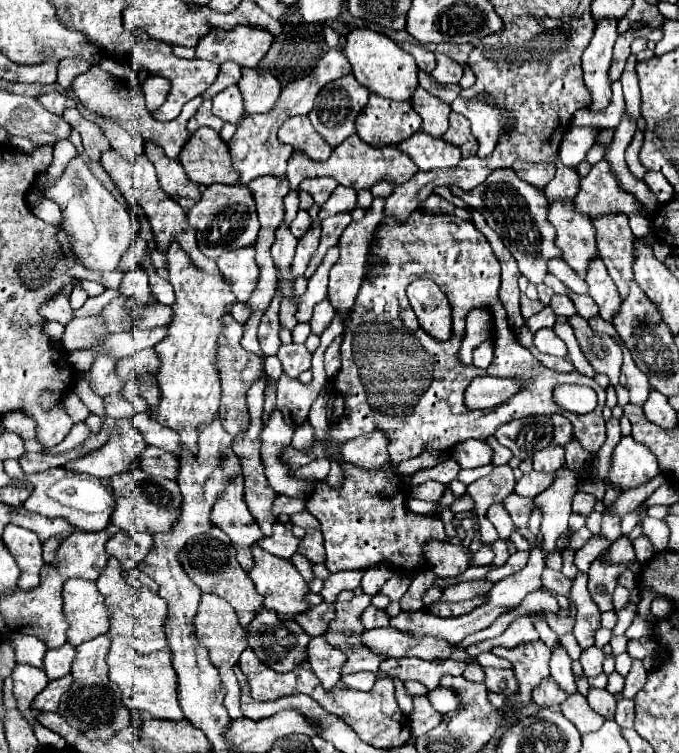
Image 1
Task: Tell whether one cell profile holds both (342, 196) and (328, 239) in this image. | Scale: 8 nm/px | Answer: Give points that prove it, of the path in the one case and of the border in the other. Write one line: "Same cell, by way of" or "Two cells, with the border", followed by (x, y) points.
Two cells, with the border (321, 224), (325, 219), (338, 215), (343, 211), (352, 211)

